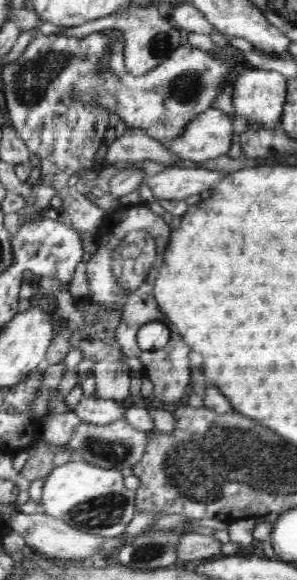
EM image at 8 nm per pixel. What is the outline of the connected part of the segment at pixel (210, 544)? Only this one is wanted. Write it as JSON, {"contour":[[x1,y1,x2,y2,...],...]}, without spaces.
{"contour":[[185,532,176,545,177,562,220,557,222,545,214,536]]}

